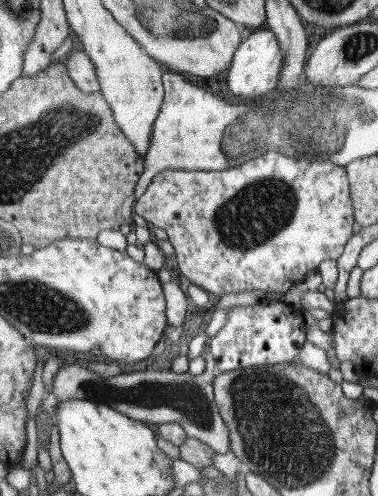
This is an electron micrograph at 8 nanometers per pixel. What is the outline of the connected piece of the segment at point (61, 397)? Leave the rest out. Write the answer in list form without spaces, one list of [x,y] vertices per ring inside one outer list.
[[[208,341],[203,344],[206,370],[199,375],[188,372],[178,374],[170,369],[146,368],[144,372],[110,373],[106,378],[101,377],[98,372],[73,363],[58,370],[48,393],[53,393],[59,401],[87,399],[95,403],[105,403],[142,422],[181,422],[189,438],[200,439],[217,453],[229,453],[232,451],[230,431],[216,402],[214,381],[218,372],[209,345]]]

